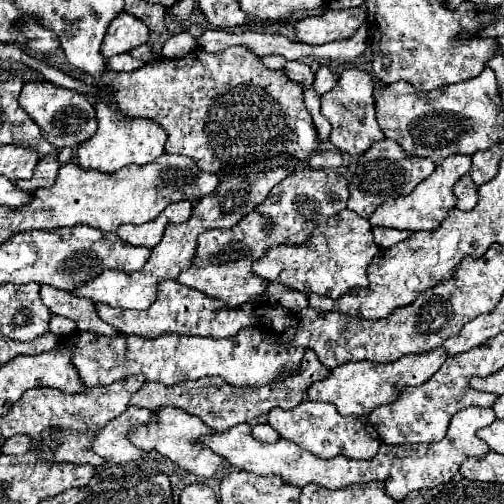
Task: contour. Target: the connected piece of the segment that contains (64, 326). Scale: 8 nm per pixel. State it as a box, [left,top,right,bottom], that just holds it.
[49,316,77,338]

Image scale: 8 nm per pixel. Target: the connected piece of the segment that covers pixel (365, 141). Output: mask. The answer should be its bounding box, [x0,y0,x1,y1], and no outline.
[321,68,383,154]

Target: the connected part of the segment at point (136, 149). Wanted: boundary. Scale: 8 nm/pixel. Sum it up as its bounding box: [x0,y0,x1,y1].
[77,84,167,172]

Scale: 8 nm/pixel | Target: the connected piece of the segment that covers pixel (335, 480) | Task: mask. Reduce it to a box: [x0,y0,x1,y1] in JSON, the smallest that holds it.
[205,407,495,502]

